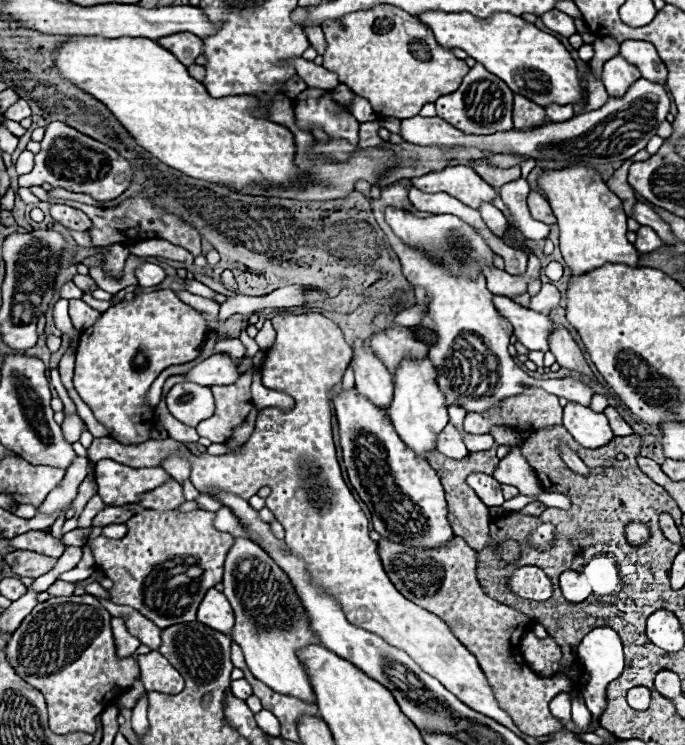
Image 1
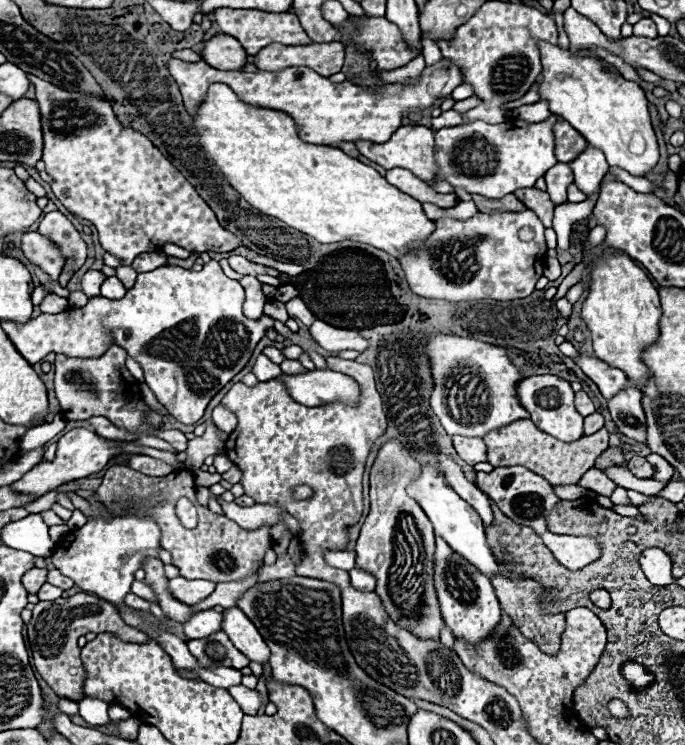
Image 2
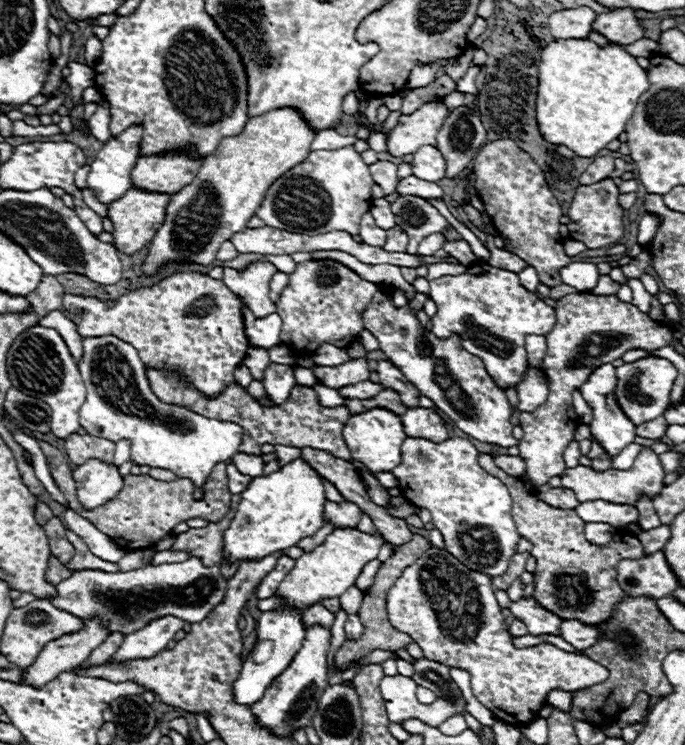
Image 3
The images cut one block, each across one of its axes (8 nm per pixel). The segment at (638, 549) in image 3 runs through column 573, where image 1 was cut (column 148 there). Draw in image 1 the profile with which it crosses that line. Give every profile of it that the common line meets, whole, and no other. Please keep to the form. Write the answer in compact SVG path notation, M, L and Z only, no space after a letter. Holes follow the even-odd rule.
M146 510L128 520L128 534L120 540L96 538L92 552L96 566L114 582L108 590L114 604L136 608L160 628L196 620L196 610L208 588L222 582L222 570L234 536L214 528L216 512L154 512Z

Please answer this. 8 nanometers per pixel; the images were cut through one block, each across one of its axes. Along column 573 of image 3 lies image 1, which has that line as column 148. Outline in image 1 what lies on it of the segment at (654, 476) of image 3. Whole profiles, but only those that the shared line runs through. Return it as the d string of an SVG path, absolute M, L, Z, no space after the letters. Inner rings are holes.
M100 460L94 468L98 494L108 506L136 502L140 494L154 490L170 480L164 468L128 468L112 460Z

